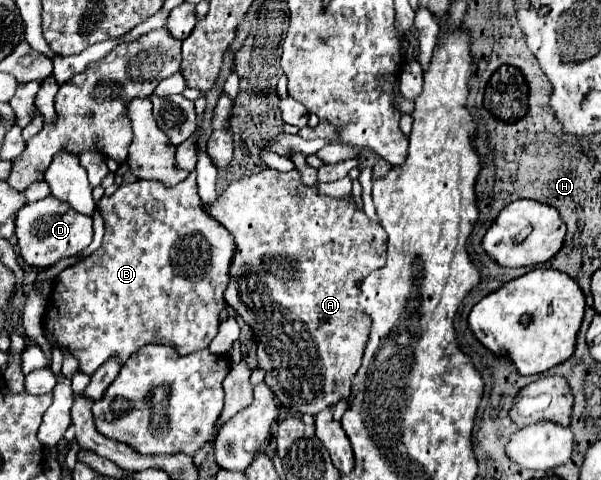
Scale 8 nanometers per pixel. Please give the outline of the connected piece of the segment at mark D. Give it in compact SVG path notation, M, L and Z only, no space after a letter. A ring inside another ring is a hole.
M50 195L36 203L28 203L16 213L16 237L24 263L46 269L64 257L78 255L92 243L92 217L74 211L68 203L62 203Z

